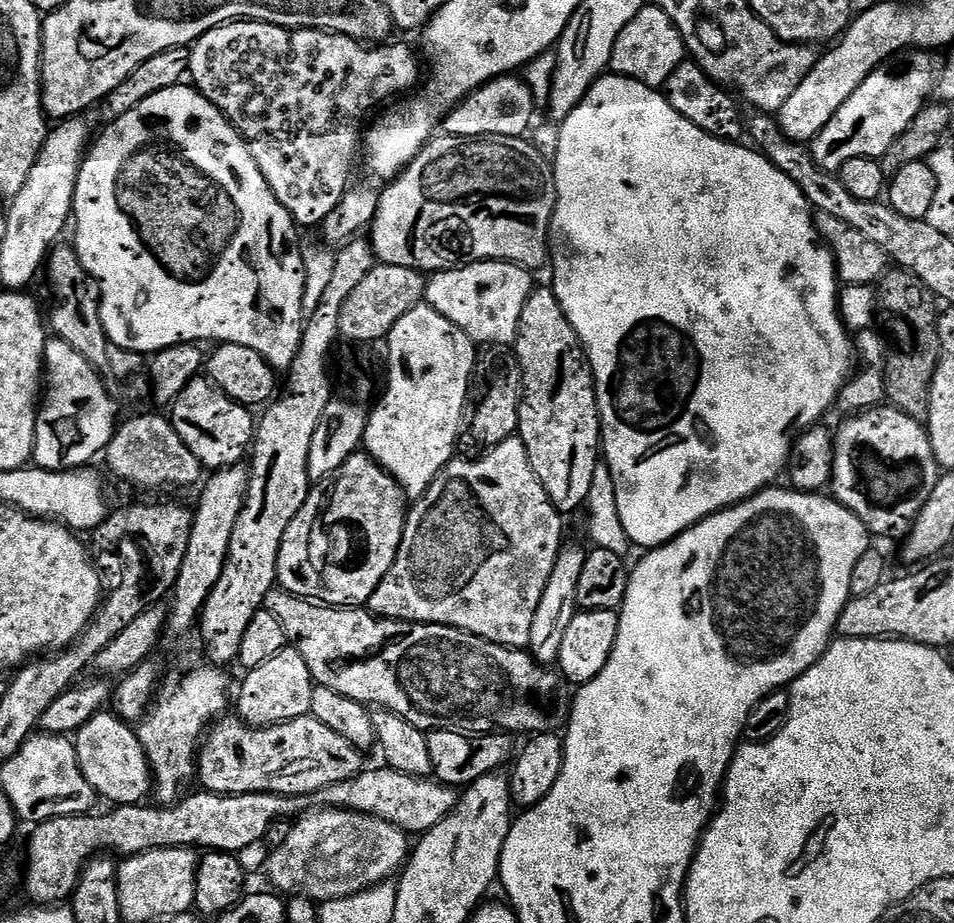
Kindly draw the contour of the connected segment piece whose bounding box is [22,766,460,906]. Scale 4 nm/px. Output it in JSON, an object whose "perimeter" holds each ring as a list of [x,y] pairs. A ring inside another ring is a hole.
{"perimeter":[[[369,767],[346,782],[326,786],[310,796],[279,796],[269,792],[223,796],[221,792],[199,790],[193,796],[167,806],[148,808],[147,803],[121,804],[105,816],[85,814],[47,820],[31,829],[28,868],[26,864],[22,884],[25,889],[28,887],[28,896],[32,899],[29,901],[40,906],[56,906],[71,897],[85,864],[103,852],[120,858],[137,856],[152,848],[191,848],[237,854],[246,846],[265,839],[272,823],[299,818],[315,808],[345,808],[370,814],[382,818],[382,822],[398,826],[403,832],[423,834],[434,830],[434,826],[449,816],[460,801],[460,792],[438,779],[379,767]]]}

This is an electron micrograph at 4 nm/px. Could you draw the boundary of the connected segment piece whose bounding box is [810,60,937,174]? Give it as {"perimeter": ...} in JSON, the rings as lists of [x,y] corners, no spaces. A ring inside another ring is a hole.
{"perimeter":[[[920,60],[909,66],[905,72],[891,72],[888,66],[881,66],[871,72],[846,98],[846,102],[822,126],[822,130],[810,142],[810,151],[814,162],[822,170],[833,174],[839,173],[840,167],[850,158],[874,158],[880,160],[886,150],[900,137],[902,130],[914,122],[914,118],[929,103],[936,87],[937,73],[932,72],[928,60]]]}

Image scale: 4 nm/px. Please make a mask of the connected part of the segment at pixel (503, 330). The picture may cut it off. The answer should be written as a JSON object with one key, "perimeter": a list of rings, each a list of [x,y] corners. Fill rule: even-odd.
{"perimeter":[[[479,260],[477,264],[462,264],[454,268],[446,268],[443,272],[435,273],[426,284],[426,303],[442,318],[450,318],[454,326],[458,326],[477,345],[508,344],[515,345],[518,326],[522,318],[522,310],[532,297],[534,283],[533,273],[519,264],[508,264],[504,260]]]}

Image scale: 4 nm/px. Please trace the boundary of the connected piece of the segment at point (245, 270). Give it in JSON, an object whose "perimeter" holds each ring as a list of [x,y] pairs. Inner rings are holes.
{"perimeter":[[[177,86],[175,88],[167,88],[166,90],[158,90],[158,94],[150,94],[145,100],[138,102],[138,106],[134,106],[134,110],[122,114],[122,118],[111,121],[107,125],[108,129],[97,140],[95,137],[94,143],[89,147],[80,167],[78,182],[76,183],[76,193],[74,194],[74,202],[72,203],[74,228],[76,224],[76,241],[74,241],[74,247],[76,253],[80,255],[82,266],[87,270],[89,276],[92,277],[95,287],[98,289],[100,313],[102,314],[104,329],[108,335],[108,342],[109,344],[118,346],[122,350],[130,350],[131,352],[139,352],[141,354],[155,354],[167,348],[179,348],[181,344],[195,344],[197,342],[205,342],[204,340],[216,340],[212,342],[246,346],[250,350],[257,352],[272,369],[287,370],[294,362],[294,356],[298,354],[306,323],[306,313],[304,310],[304,252],[302,251],[302,247],[300,248],[301,229],[298,227],[296,219],[286,210],[286,206],[282,206],[282,202],[278,202],[278,198],[274,194],[274,190],[270,190],[266,178],[262,178],[262,170],[258,170],[258,162],[254,162],[254,154],[250,154],[248,144],[245,142],[244,137],[240,135],[238,129],[204,95],[197,92],[195,87],[184,87]]]}

